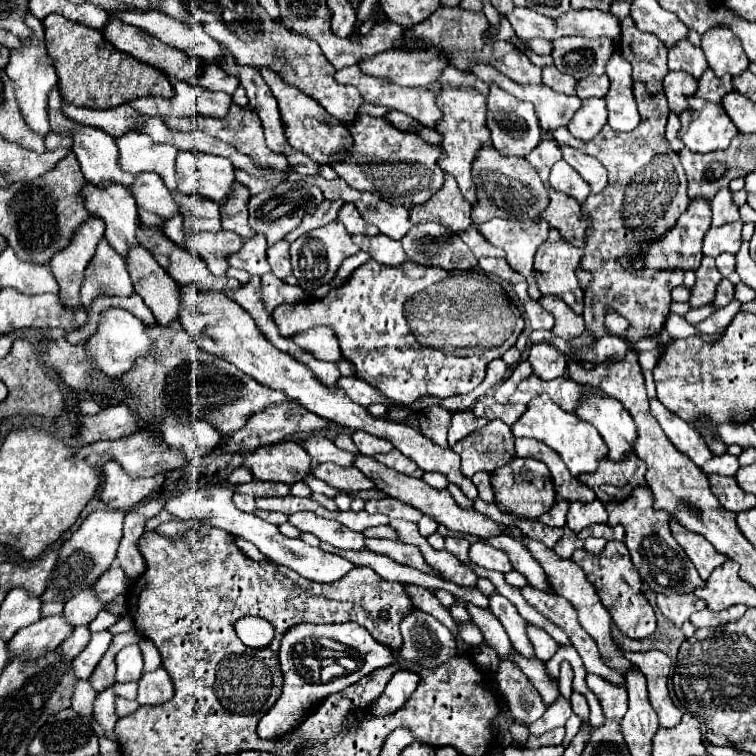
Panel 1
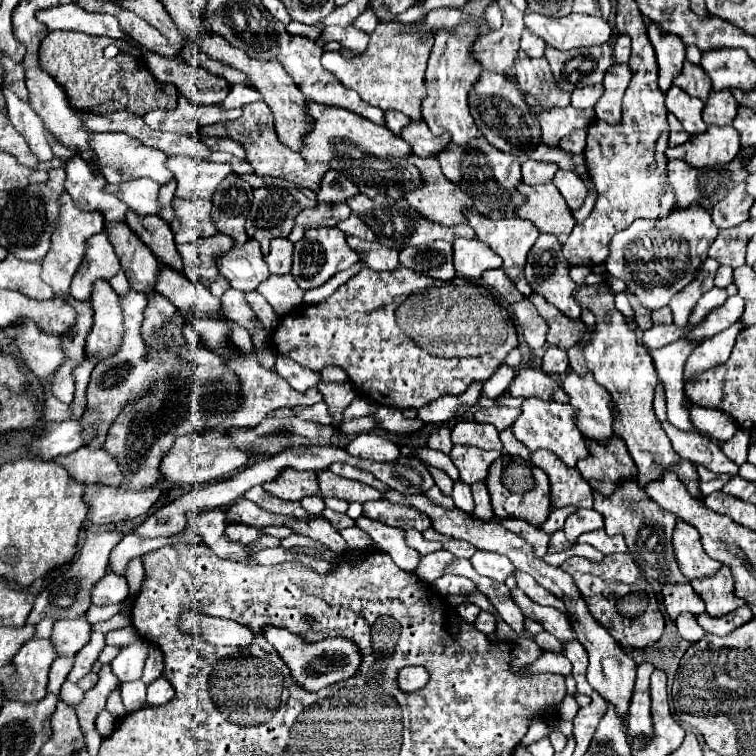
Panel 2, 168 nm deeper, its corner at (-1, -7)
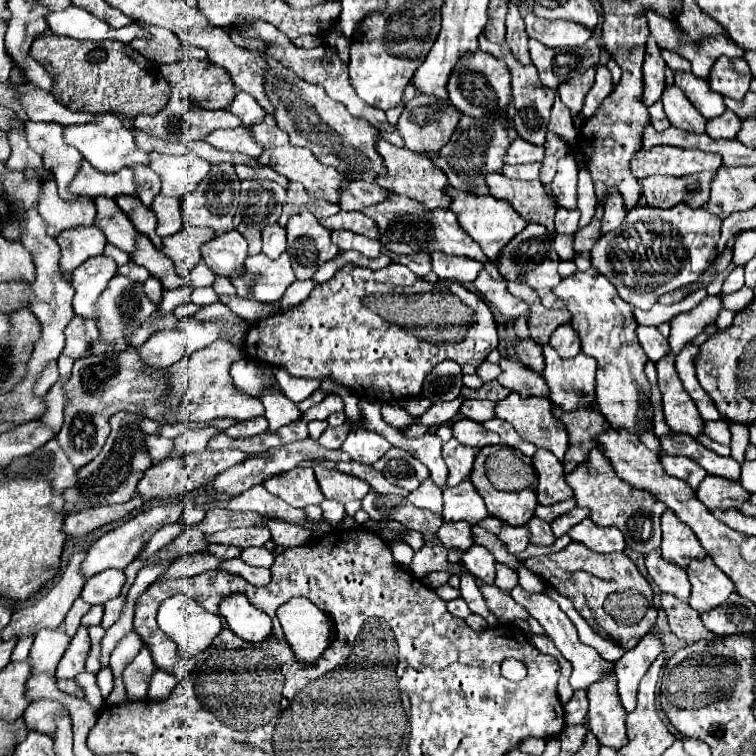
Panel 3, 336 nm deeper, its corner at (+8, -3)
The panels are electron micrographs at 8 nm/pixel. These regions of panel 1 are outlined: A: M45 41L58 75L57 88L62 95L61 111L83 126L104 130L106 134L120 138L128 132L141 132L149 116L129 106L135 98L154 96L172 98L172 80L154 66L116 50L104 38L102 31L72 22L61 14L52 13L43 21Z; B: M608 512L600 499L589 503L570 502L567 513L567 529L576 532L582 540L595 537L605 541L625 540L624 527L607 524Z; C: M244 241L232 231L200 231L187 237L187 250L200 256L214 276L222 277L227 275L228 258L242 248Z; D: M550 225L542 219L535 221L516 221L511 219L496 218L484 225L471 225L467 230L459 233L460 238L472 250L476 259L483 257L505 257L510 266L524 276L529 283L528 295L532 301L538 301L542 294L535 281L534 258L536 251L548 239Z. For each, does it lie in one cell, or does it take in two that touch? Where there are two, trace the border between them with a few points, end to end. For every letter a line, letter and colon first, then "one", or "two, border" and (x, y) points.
A: two, border (63, 101), (92, 109), (107, 109), (122, 103), (128, 104)
B: two, border (606, 523), (592, 523), (584, 527), (578, 534)
C: one
D: two, border (477, 225), (477, 229), (491, 243), (500, 248), (504, 255)

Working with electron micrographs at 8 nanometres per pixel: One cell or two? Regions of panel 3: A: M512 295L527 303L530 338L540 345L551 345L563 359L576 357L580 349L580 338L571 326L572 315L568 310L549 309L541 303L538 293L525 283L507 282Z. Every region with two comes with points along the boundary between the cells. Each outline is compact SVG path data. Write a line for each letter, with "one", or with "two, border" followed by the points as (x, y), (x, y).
A: two, border (570, 324), (560, 325), (548, 337), (547, 344)

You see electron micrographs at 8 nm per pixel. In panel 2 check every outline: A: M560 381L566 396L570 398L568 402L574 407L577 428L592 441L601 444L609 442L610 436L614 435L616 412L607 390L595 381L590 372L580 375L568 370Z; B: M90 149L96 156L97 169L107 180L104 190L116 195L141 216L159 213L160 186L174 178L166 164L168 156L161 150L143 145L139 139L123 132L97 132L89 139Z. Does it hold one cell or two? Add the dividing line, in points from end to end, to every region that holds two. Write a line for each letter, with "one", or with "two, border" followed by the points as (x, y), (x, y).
A: one
B: two, border (107, 183), (145, 177), (154, 180), (160, 185)

